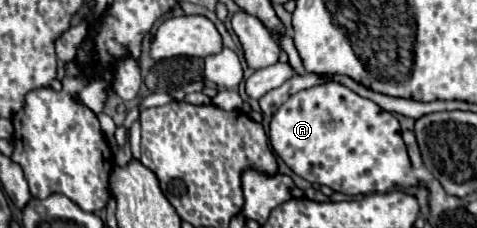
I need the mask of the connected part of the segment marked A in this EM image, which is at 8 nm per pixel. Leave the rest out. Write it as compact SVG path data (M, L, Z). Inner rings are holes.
M331 82L321 84L303 92L297 92L279 108L271 120L271 146L277 156L301 178L313 184L325 184L335 192L355 196L369 192L389 192L397 188L419 186L419 180L413 174L413 166L401 138L399 122L391 112L385 112L373 100L361 98L343 84Z

